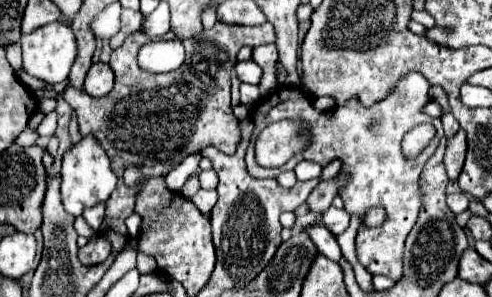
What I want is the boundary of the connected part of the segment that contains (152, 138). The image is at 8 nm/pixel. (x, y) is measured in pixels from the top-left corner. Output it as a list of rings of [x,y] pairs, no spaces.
[[[217,20],[213,28],[203,30],[199,36],[185,40],[187,58],[185,58],[183,66],[173,72],[167,72],[167,74],[149,74],[137,66],[137,50],[149,38],[153,40],[155,36],[147,36],[145,30],[139,30],[135,34],[127,36],[123,46],[119,46],[117,50],[111,52],[109,64],[115,70],[115,88],[107,96],[91,98],[85,90],[79,90],[75,86],[67,86],[67,90],[63,92],[65,102],[77,112],[81,134],[83,136],[93,134],[101,142],[101,146],[105,148],[105,152],[111,158],[113,172],[119,178],[117,188],[113,190],[111,198],[107,200],[107,212],[105,212],[105,220],[103,220],[105,228],[99,230],[99,234],[111,242],[111,252],[115,252],[115,254],[121,248],[125,248],[125,244],[127,244],[127,226],[125,226],[125,222],[119,222],[119,218],[129,218],[135,212],[135,200],[137,200],[137,190],[139,190],[137,186],[127,186],[123,182],[125,168],[133,164],[149,180],[153,176],[165,176],[171,168],[179,166],[185,156],[189,156],[193,152],[201,152],[207,146],[215,146],[225,154],[233,154],[237,150],[237,144],[241,138],[239,120],[231,112],[231,94],[229,94],[229,88],[231,88],[229,74],[235,64],[235,56],[237,56],[239,48],[243,48],[243,46],[255,48],[259,44],[271,44],[275,34],[273,34],[273,28],[269,22],[265,22],[261,26],[227,26],[227,22]]]

